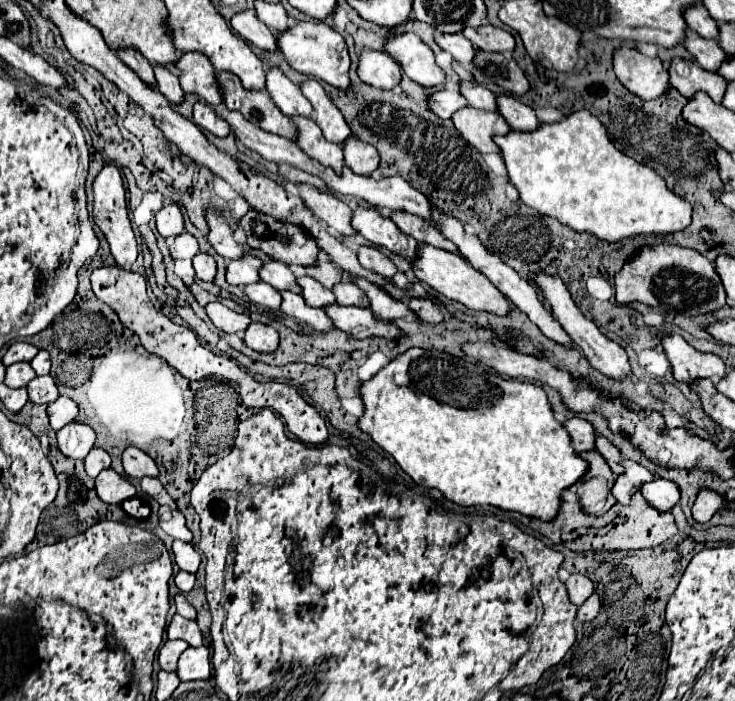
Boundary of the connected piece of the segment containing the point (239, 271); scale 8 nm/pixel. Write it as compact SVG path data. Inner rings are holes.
M245 253L241 259L229 261L227 265L227 281L231 285L249 285L259 281L259 269L263 261L251 253Z

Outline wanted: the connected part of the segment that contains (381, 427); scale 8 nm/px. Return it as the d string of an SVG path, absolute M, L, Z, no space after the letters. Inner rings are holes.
M409 349L409 351L401 353L401 355L397 355L371 381L363 383L361 385L361 397L363 397L363 403L365 403L365 413L359 419L361 431L369 433L379 447L383 447L387 453L391 453L395 457L395 461L403 467L403 471L409 473L411 479L417 485L439 489L449 501L453 501L457 505L463 505L463 507L493 505L493 507L499 507L503 511L517 511L521 515L535 517L535 519L541 519L541 521L553 521L557 517L559 509L561 509L561 501L563 501L561 493L567 487L571 487L573 483L577 483L587 473L587 461L583 461L583 457L579 457L579 453L575 453L567 429L553 417L551 403L549 403L549 399L547 399L547 395L545 395L545 391L543 391L543 387L539 383L505 379L505 377L501 377L497 373L491 373L491 371L483 369L481 365L463 361L463 359L453 357L449 353L425 351L425 349Z

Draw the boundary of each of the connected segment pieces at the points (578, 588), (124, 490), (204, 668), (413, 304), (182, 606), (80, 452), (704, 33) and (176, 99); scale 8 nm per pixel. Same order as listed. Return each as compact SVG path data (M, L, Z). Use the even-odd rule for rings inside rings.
M571 575L567 581L565 581L565 587L569 591L569 599L575 603L575 605L583 605L585 599L595 591L595 585L589 577L585 575Z
M113 469L101 471L97 475L95 489L97 489L97 495L101 497L101 501L105 501L105 503L117 503L119 505L125 499L135 497L135 487L131 485L131 481L121 477Z
M189 647L177 667L177 675L181 681L195 681L195 679L209 679L211 677L211 661L207 647Z
M411 299L409 301L409 309L425 323L437 325L443 321L443 313L437 305L433 305L429 299Z
M179 593L179 595L175 595L175 605L177 605L177 613L179 615L183 615L183 617L187 617L187 619L195 619L195 609L193 609L193 605Z
M67 423L59 433L59 449L71 459L85 459L95 445L95 431L83 423Z
M697 3L695 7L683 9L683 19L685 19L687 25L689 25L691 29L695 29L701 37L705 37L705 39L719 39L717 23L711 19L711 15L709 15L707 9L703 7L703 3Z
M157 65L155 67L155 77L157 77L157 89L167 97L169 103L181 105L185 101L187 95L183 93L183 89L179 85L179 77L173 71L169 71L167 67Z

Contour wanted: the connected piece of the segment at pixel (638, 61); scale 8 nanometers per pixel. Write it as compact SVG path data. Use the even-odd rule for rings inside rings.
M621 45L613 51L613 71L617 79L641 99L657 99L669 87L669 73L657 57L645 57L631 49L629 45Z

